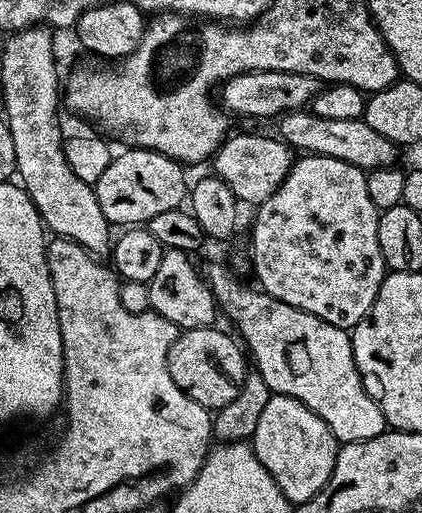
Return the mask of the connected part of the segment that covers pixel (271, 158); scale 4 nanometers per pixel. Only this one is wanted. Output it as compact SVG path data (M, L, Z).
M239 133L228 136L227 140L215 150L213 158L214 176L229 183L229 191L244 206L257 207L281 187L285 175L289 175L293 160L293 150L278 136L266 137L263 133Z

